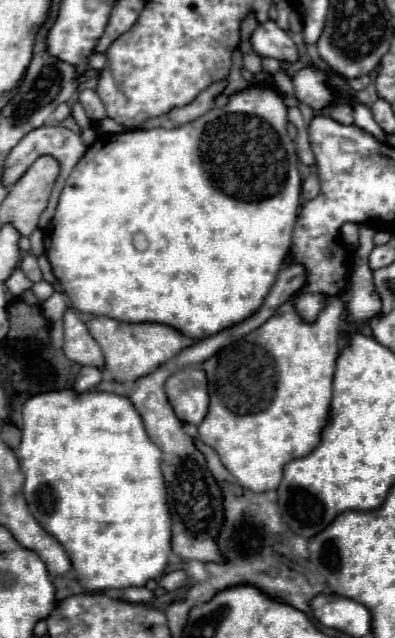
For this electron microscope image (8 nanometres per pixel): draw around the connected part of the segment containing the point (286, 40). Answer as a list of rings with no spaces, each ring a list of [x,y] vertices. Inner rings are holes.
[[[271,19],[257,25],[257,29],[251,33],[251,45],[253,45],[253,51],[261,57],[273,57],[289,63],[297,61],[295,43],[287,35],[287,31],[279,29],[277,23]]]

